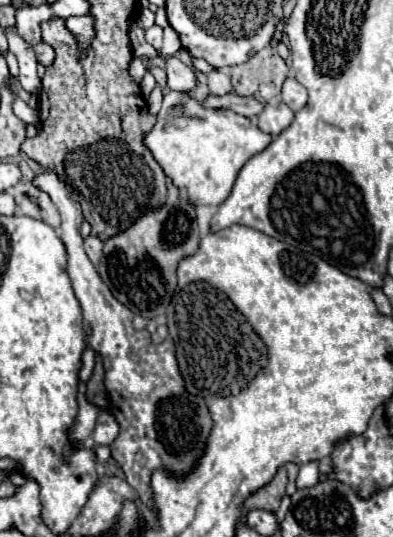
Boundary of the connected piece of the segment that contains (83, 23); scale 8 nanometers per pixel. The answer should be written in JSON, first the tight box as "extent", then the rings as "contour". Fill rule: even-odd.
{"extent":[67,16,93,48],"contour":[[[71,16],[67,18],[67,28],[79,38],[79,46],[87,48],[93,38],[93,22],[91,16]]]}

